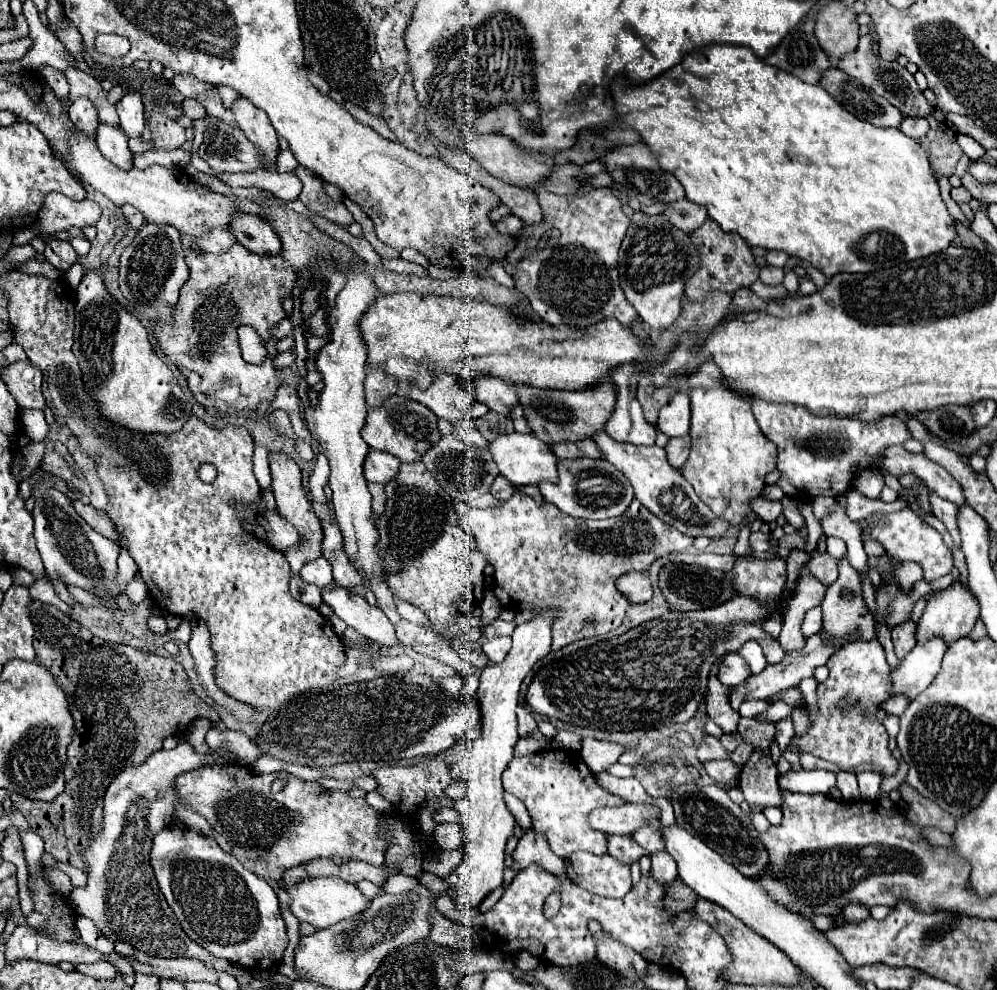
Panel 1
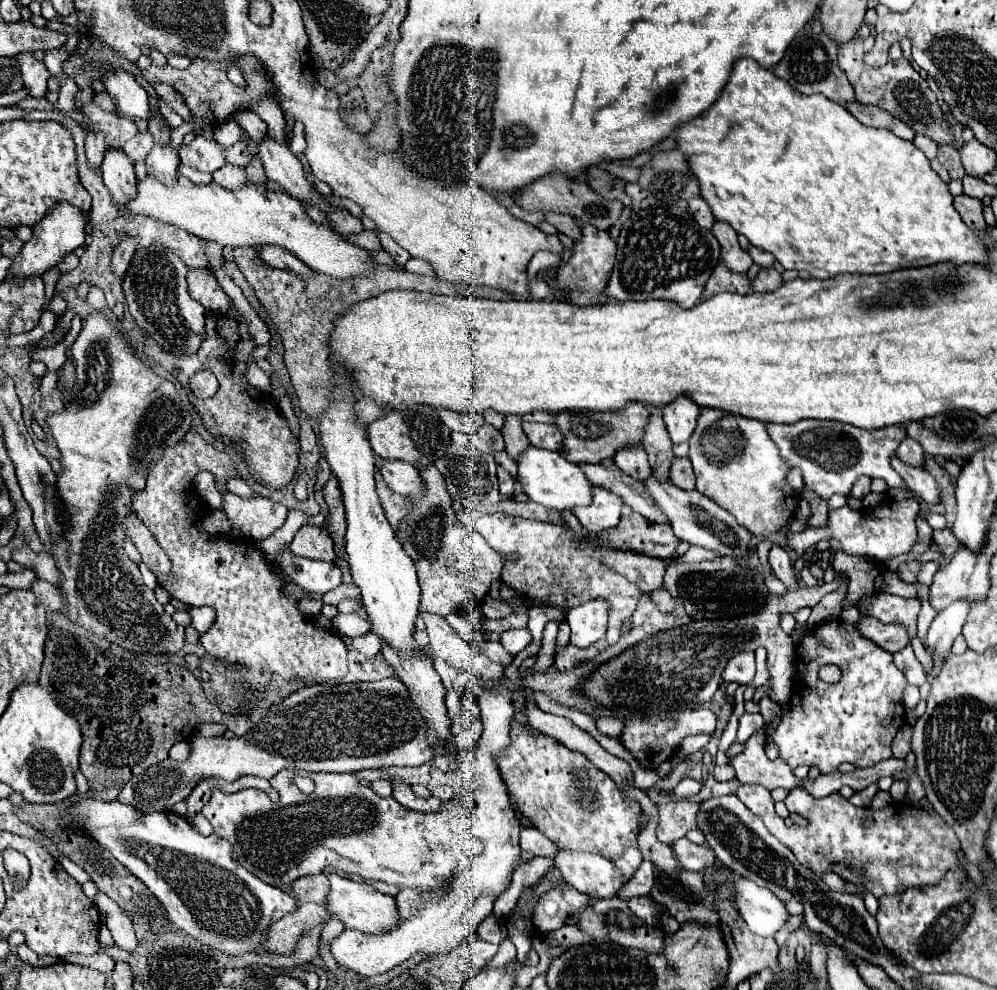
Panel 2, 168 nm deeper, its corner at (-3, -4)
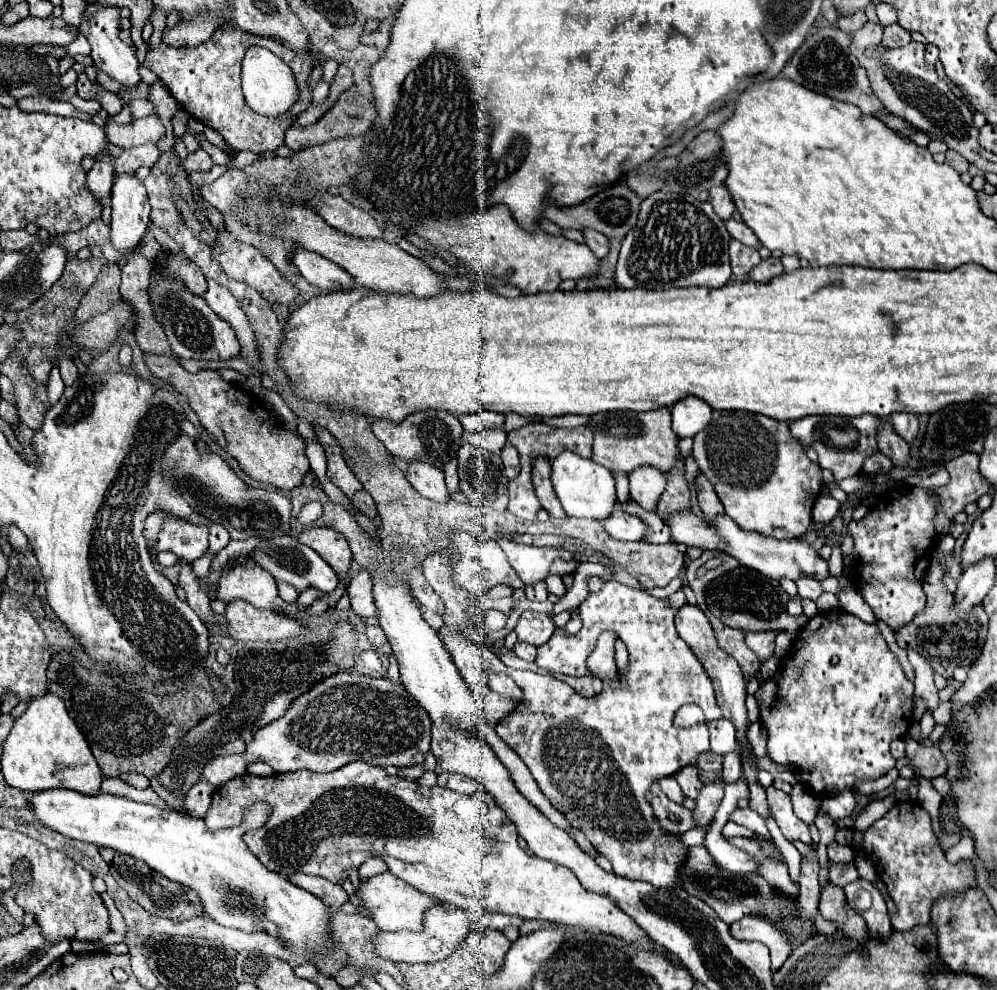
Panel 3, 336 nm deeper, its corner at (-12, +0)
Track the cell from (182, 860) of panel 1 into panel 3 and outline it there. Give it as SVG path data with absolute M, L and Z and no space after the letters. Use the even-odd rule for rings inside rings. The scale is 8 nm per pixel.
M70 789L36 791L28 793L28 809L44 827L70 839L138 857L156 873L190 887L198 893L204 913L224 927L246 933L266 931L290 945L292 951L310 955L322 973L336 973L348 961L346 951L332 937L330 909L312 893L268 871L242 841L240 827L208 831L202 819L188 813L164 813L160 807L104 791L98 795L82 795Z

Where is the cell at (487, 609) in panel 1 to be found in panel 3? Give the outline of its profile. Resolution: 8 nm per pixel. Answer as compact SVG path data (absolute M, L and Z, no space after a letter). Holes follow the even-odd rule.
M524 611L514 631L518 635L518 641L526 641L526 643L540 647L552 637L554 629L556 625L550 619L550 615L536 613L536 611Z

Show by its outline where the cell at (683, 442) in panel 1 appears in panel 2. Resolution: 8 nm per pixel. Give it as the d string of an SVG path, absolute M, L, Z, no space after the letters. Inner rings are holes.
M675 457L669 469L669 479L681 489L695 489L695 473L689 457Z

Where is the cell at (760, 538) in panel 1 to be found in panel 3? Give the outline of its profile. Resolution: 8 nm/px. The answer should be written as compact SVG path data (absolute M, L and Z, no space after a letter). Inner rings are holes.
M800 579L800 581L796 581L796 585L798 585L798 595L804 597L804 599L816 601L816 599L822 595L822 585L820 585L820 581Z

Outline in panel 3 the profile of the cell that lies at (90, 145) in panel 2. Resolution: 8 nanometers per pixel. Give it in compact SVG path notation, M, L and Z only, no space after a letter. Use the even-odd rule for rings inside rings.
M104 151L100 153L100 157L96 157L94 161L94 167L88 171L88 189L90 193L102 201L110 195L110 189L112 189L112 181L114 179L114 171L112 171L112 157Z

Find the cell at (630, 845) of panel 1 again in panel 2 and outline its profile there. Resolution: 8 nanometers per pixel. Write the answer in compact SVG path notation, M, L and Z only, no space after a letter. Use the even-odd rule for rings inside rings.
M651 823L649 827L641 829L639 837L637 837L637 843L639 843L639 851L643 855L645 861L651 861L653 867L655 867L655 875L661 879L661 887L655 887L651 891L651 897L659 903L663 903L669 911L669 915L675 915L675 919L679 923L685 923L685 921L699 921L699 923L709 923L709 925L717 925L719 917L715 915L713 911L713 895L707 893L705 889L705 879L703 875L699 873L687 873L687 871L679 871L673 855L671 855L671 847L665 845L665 843L659 843L655 839L655 823Z

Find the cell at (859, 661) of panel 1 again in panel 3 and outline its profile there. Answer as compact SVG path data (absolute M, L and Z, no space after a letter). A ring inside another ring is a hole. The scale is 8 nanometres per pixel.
M842 609L818 613L806 623L774 677L754 697L760 709L760 721L768 733L768 757L778 765L798 767L800 781L806 785L810 785L810 773L820 773L826 795L832 789L852 789L856 781L886 775L896 765L890 743L902 739L912 725L912 683L904 677L898 659L890 653L878 627ZM832 657L838 657L836 665L832 665Z

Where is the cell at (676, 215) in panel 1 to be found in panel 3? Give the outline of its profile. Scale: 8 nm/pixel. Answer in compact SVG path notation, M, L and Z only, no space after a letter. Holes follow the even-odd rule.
M726 185L712 187L712 189L710 189L710 195L708 195L708 201L712 203L714 211L720 215L722 221L730 219L732 213L734 213L734 209L736 209L736 207L734 207L734 201L732 201L728 189L726 189Z

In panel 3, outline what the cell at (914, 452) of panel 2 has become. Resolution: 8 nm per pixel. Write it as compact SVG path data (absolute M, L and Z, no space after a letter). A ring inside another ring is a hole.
M896 413L896 415L890 417L890 421L892 421L894 431L900 437L904 437L904 441L910 443L916 437L916 433L918 433L918 419L916 419L916 415L912 415L912 413Z

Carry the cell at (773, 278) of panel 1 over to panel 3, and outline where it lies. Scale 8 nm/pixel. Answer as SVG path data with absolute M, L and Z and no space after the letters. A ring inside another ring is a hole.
M768 257L764 261L760 261L752 271L750 271L750 279L752 281L760 281L760 283L768 283L772 277L782 273L782 263L776 257Z

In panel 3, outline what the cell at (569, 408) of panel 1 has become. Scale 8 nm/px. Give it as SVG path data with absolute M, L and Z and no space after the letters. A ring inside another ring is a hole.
M656 409L656 411L644 411L644 415L636 413L624 413L624 411L612 411L612 413L600 413L592 417L590 423L594 431L594 455L592 461L604 465L610 471L624 471L632 473L638 467L650 465L660 469L662 473L668 473L674 463L680 457L678 449L678 437L670 429L670 411L668 409Z

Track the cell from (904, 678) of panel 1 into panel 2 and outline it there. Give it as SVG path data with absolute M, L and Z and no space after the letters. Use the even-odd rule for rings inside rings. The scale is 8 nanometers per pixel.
M963 601L953 603L951 607L937 613L937 617L933 619L933 623L931 623L929 631L927 631L925 643L923 643L929 657L937 655L941 661L945 661L945 657L951 653L955 637L963 629L967 613L969 613L969 605L963 603Z

